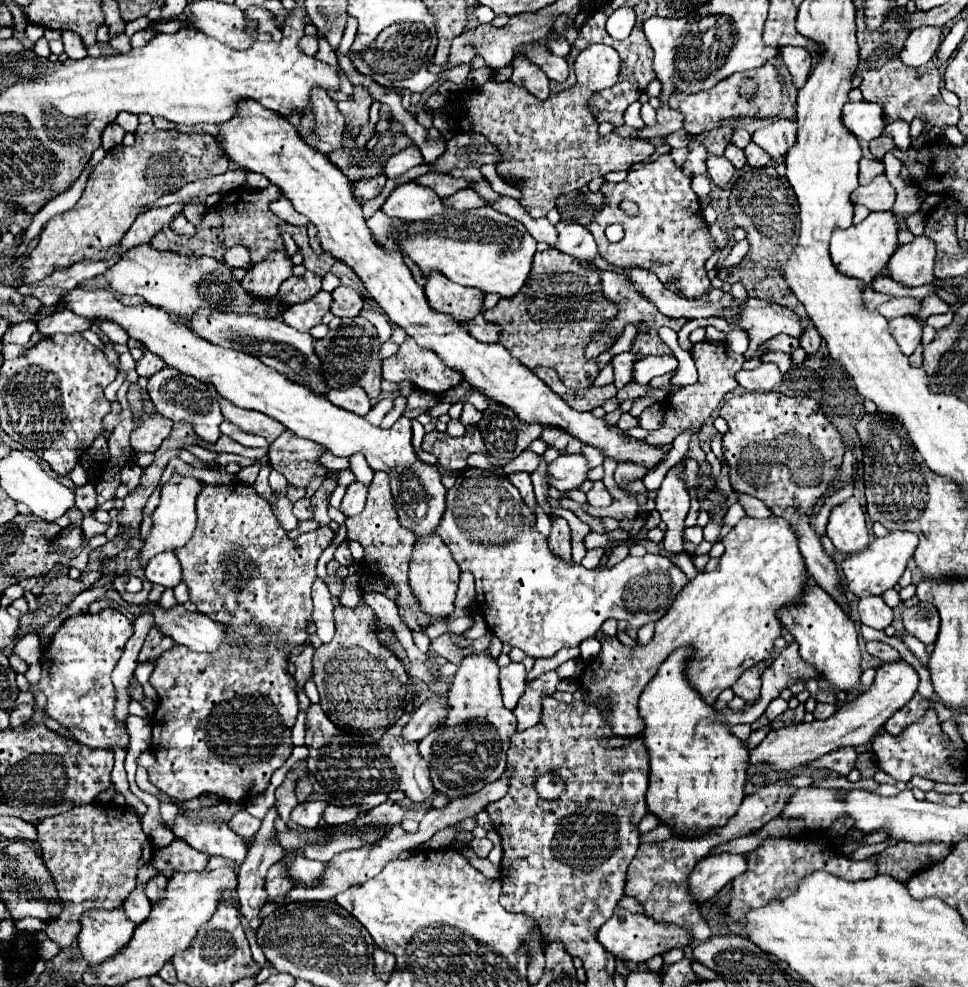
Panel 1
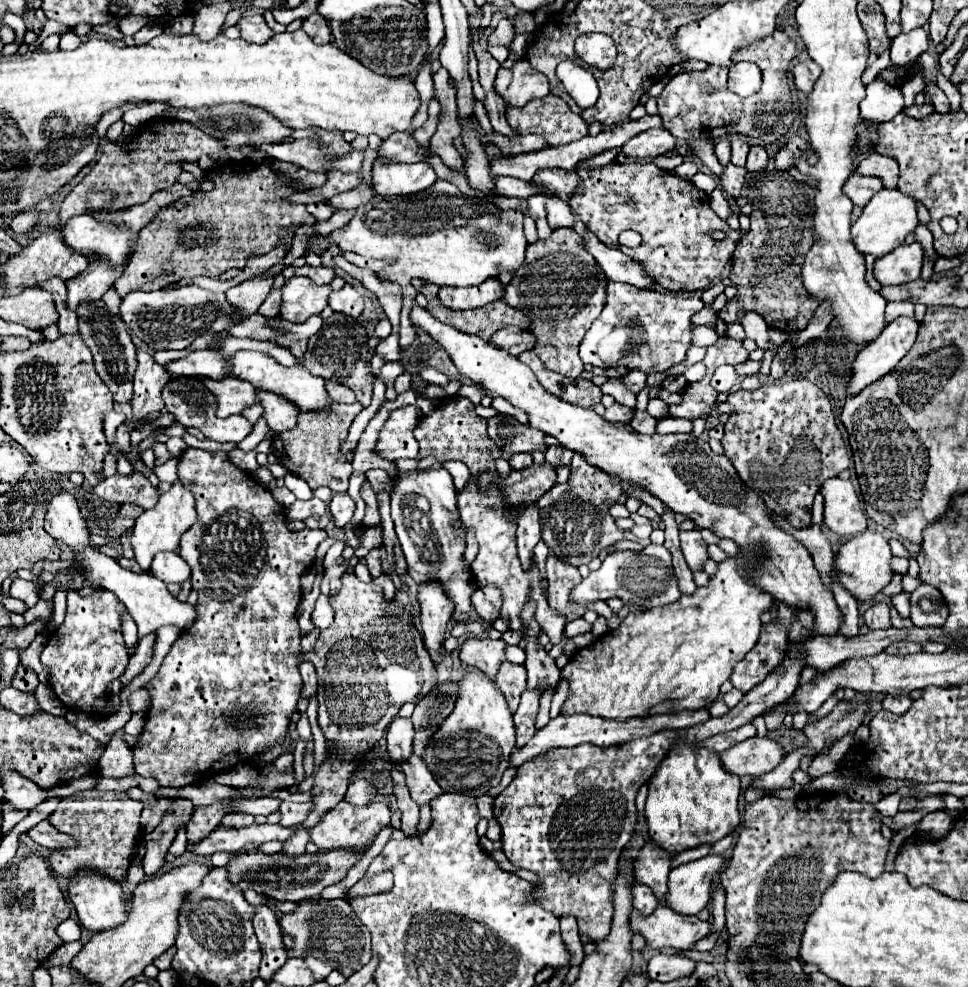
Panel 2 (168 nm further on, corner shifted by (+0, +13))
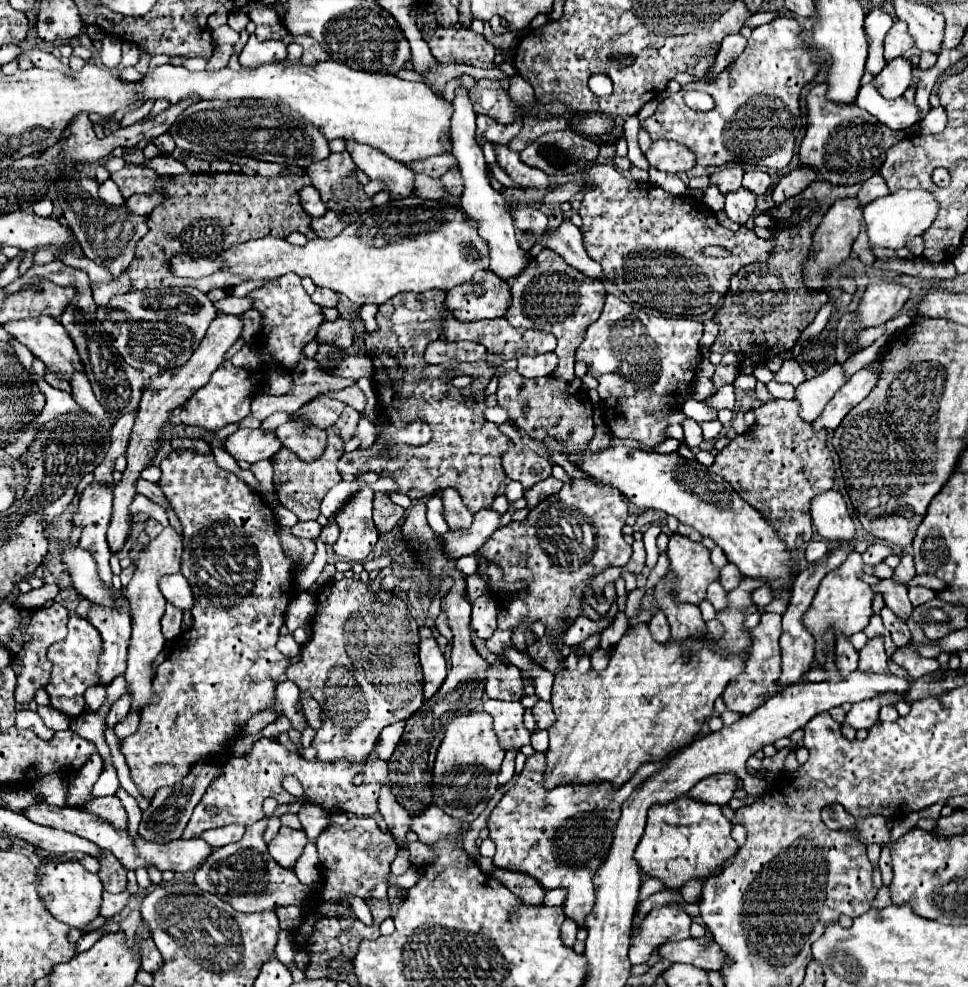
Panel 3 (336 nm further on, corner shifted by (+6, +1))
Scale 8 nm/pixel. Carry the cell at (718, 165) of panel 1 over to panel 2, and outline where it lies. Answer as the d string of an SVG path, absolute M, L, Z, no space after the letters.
M730 162L730 164L724 166L724 172L722 172L722 176L718 178L718 182L720 182L720 188L722 188L728 196L736 198L736 196L740 196L740 190L744 188L746 168L740 168L740 166L736 166L736 164Z

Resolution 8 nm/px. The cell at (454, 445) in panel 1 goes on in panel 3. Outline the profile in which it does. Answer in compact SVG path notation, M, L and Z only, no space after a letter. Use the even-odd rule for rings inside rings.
M404 292L388 300L378 308L376 334L364 332L366 354L372 358L376 374L372 376L374 388L378 394L378 420L404 428L414 418L426 418L432 426L432 440L426 446L408 446L396 444L384 446L382 438L374 440L368 448L358 448L338 462L340 474L364 474L376 472L380 476L390 476L398 488L394 492L408 494L412 500L422 500L432 496L438 490L454 488L466 508L476 514L480 508L490 508L494 494L498 492L502 480L506 478L502 470L502 456L508 450L510 438L498 430L498 424L484 418L484 390L494 376L490 362L484 358L480 362L450 362L444 366L430 366L424 362L424 350L430 342L478 342L486 346L488 354L502 356L502 362L516 360L520 356L536 356L554 352L556 338L554 334L540 330L514 328L506 318L480 320L480 322L460 322L456 320L444 304L446 292ZM456 376L472 376L474 382L468 388L456 388L450 384ZM462 392L472 392L480 396L480 402L474 408L466 408L462 402Z

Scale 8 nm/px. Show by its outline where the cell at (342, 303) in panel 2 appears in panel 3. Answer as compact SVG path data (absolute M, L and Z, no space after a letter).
M338 318L334 322L324 322L320 326L320 332L316 334L318 344L336 344L336 348L346 350L352 346L352 330L350 322L344 318Z

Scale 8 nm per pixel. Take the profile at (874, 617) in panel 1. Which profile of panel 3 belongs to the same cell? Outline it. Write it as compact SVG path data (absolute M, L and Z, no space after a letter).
M880 636L868 640L868 644L860 650L860 672L890 672L888 656L884 652L884 640Z

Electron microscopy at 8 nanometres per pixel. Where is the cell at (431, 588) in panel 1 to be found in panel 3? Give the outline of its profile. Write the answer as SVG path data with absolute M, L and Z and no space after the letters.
M422 638L420 664L424 672L424 700L430 700L446 678L446 660L434 638Z

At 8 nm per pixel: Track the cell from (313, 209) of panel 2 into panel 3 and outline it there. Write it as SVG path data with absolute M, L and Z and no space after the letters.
M304 186L300 190L300 204L306 208L306 212L312 218L326 214L326 206L320 202L320 196L318 196L318 192L316 192L314 186Z

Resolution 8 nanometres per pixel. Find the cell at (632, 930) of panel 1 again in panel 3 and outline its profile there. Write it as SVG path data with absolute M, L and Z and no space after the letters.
M712 936L702 938L686 938L680 942L666 942L658 948L658 952L668 958L672 964L692 964L704 970L720 970L728 960L724 960L724 952L720 952L718 944Z

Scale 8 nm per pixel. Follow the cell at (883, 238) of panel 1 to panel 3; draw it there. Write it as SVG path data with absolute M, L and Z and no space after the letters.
M898 190L894 194L888 194L884 198L870 202L864 208L864 220L866 220L870 246L886 246L894 250L902 248L914 236L920 236L924 230L930 228L938 208L940 208L938 200L932 198L932 192L928 190Z

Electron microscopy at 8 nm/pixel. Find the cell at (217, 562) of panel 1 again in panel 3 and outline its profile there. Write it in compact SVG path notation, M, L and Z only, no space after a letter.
M172 450L162 460L160 468L162 478L158 486L170 500L184 528L180 572L190 582L196 602L192 608L192 628L176 640L170 656L156 670L154 692L160 696L160 702L146 706L140 716L138 732L120 740L120 750L130 768L130 778L144 798L152 798L162 786L178 784L192 764L212 758L240 734L248 718L272 706L276 690L274 678L290 664L290 660L278 652L276 640L294 594L294 566L280 546L276 516L256 490L232 472L220 468L212 454Z

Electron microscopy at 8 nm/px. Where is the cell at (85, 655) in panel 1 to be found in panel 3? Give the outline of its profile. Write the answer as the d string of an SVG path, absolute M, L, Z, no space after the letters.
M70 614L68 620L68 636L56 644L50 646L48 658L52 660L52 680L46 686L46 692L50 696L50 706L68 718L78 718L84 714L84 692L88 686L94 686L100 682L98 678L98 656L102 652L102 640L100 634L92 624L88 624L86 618Z

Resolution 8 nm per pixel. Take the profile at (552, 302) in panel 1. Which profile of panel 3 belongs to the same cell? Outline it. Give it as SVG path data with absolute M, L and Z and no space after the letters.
M544 248L536 258L530 260L528 268L518 278L514 278L512 306L508 308L506 318L512 326L540 328L544 332L554 334L558 338L556 356L560 360L554 378L572 382L576 378L574 374L576 348L582 344L586 336L586 328L594 324L596 318L600 318L604 298L606 298L606 290L600 280L592 280L584 276L580 270L566 264L562 256Z

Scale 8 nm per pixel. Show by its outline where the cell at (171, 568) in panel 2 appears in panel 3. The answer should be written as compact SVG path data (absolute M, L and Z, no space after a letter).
M182 574L164 576L160 580L160 590L162 590L166 602L170 602L172 606L176 606L182 612L190 610L192 604L194 604L194 596L192 596L190 584L188 584L188 580Z

